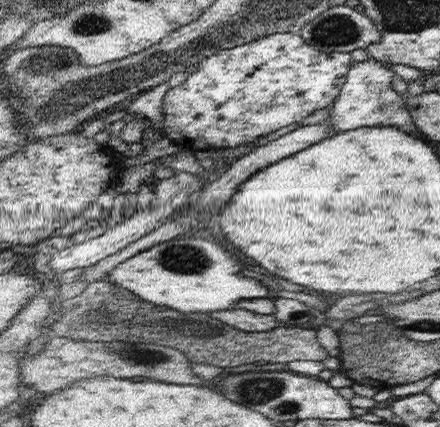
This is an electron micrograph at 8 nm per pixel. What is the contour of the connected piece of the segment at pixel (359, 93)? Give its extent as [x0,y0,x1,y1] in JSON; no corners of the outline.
[330,57,419,136]

